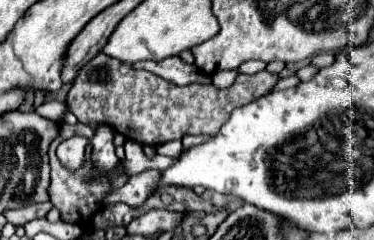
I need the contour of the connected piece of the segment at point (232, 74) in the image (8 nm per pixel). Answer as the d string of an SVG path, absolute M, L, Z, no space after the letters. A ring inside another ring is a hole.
M228 70L228 72L216 72L214 76L212 76L212 82L216 84L216 86L220 86L220 88L228 88L234 80L236 80L236 76L238 76L238 70Z

